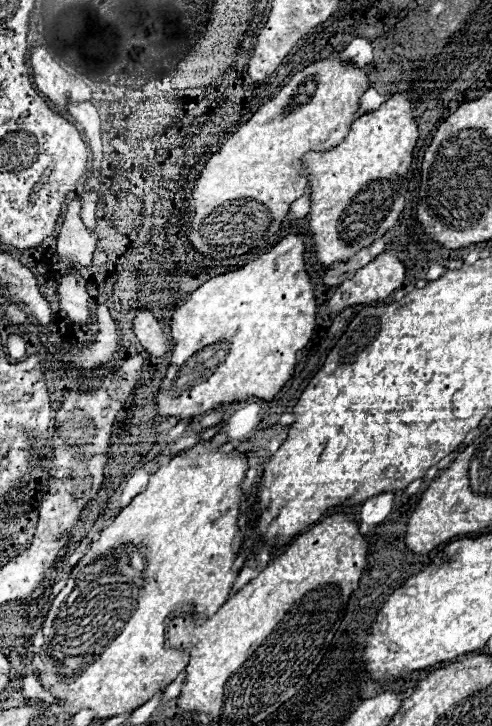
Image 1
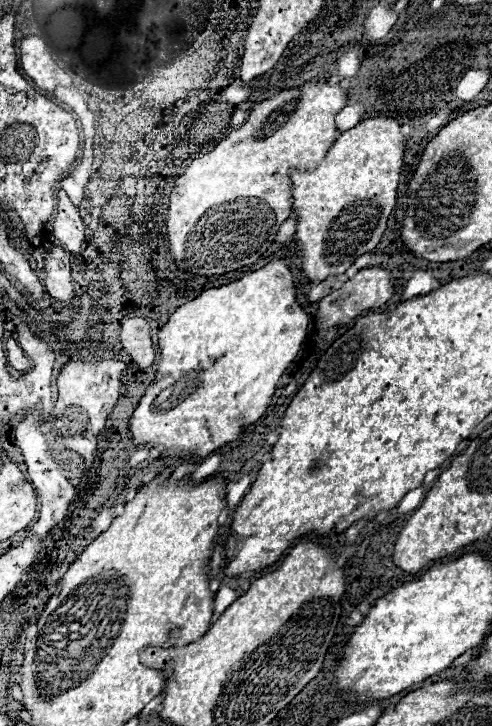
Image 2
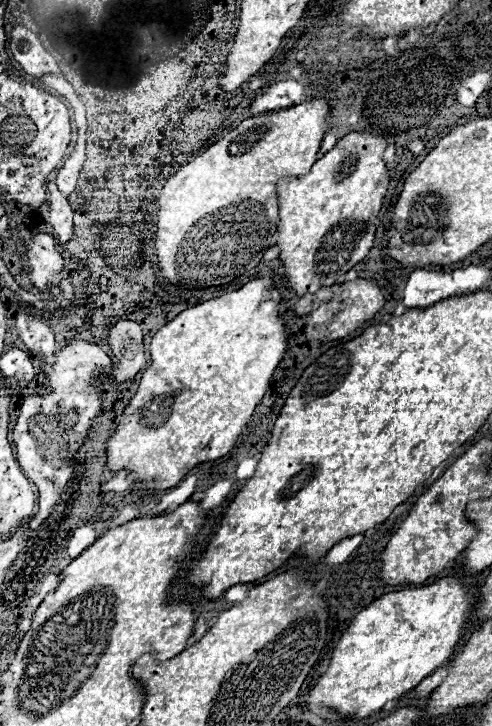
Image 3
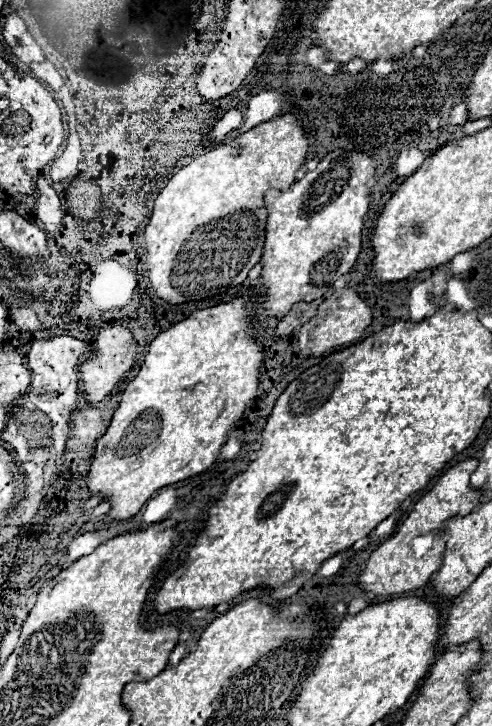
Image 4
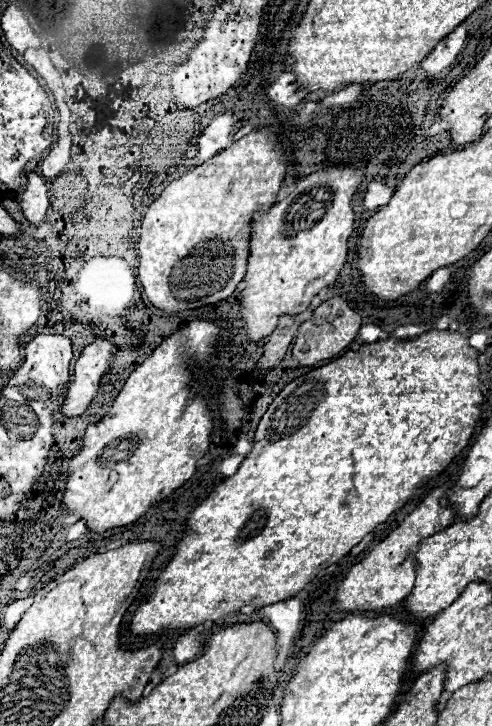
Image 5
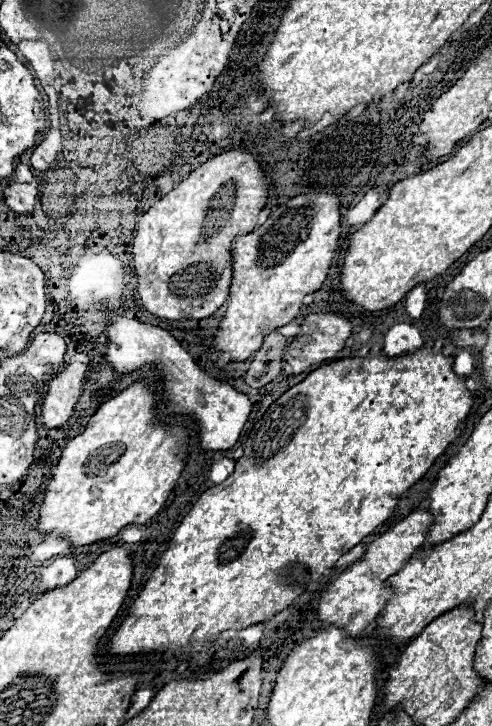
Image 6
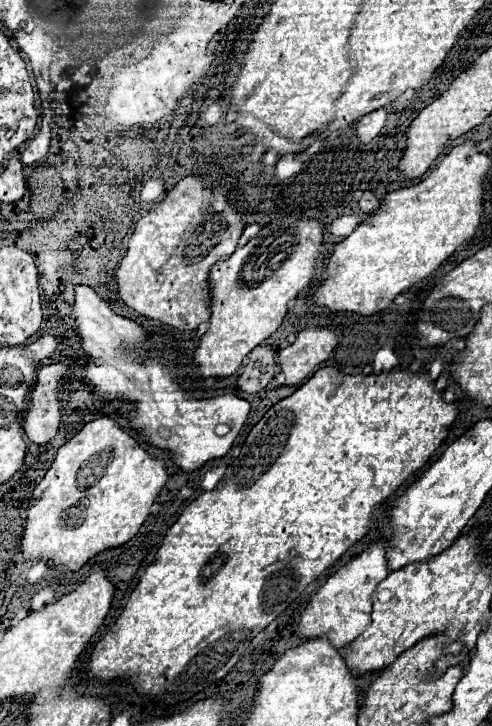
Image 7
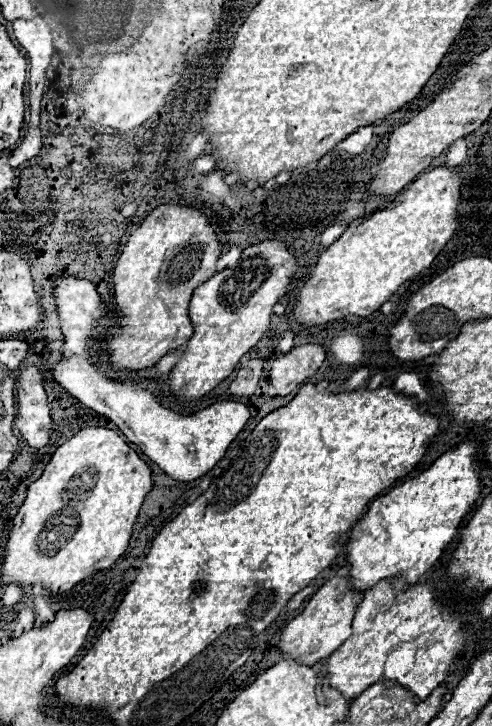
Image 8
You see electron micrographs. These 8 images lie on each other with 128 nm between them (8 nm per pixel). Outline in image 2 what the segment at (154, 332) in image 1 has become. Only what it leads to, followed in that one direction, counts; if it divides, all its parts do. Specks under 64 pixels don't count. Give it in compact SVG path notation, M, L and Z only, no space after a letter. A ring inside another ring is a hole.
M128 318L120 328L120 344L136 362L138 370L154 364L154 348L150 338L150 326L144 318Z

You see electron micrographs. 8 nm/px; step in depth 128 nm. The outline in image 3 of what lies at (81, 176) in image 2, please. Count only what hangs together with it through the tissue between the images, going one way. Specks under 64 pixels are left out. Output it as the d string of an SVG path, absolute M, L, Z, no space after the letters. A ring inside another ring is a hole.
M80 126L74 150L70 152L70 156L66 158L64 166L58 170L58 176L56 176L56 186L64 196L72 194L72 190L76 188L76 180L82 164L84 164L84 128Z

